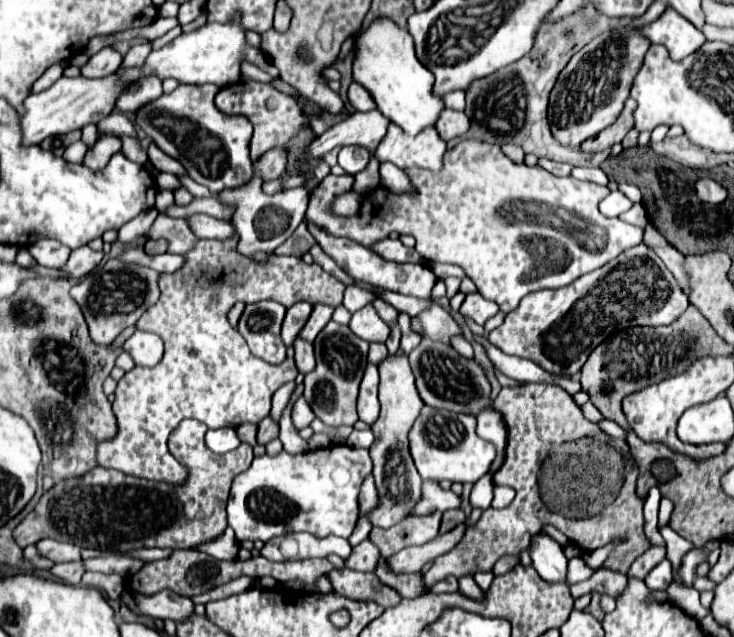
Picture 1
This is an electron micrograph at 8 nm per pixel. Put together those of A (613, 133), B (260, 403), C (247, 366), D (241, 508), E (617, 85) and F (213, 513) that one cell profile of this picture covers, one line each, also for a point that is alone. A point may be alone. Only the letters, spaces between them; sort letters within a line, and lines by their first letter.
A
B C
D
E
F

